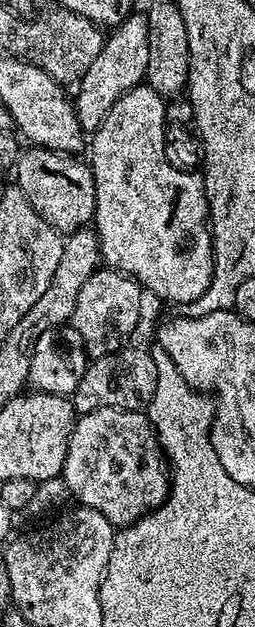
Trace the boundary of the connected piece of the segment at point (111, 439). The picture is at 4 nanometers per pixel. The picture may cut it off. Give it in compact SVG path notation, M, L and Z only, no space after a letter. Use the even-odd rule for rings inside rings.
M104 408L76 417L60 479L65 481L70 497L78 505L99 510L99 514L103 514L103 518L107 518L114 526L124 526L134 524L141 516L149 515L169 497L171 465L157 440L157 431L144 411Z

